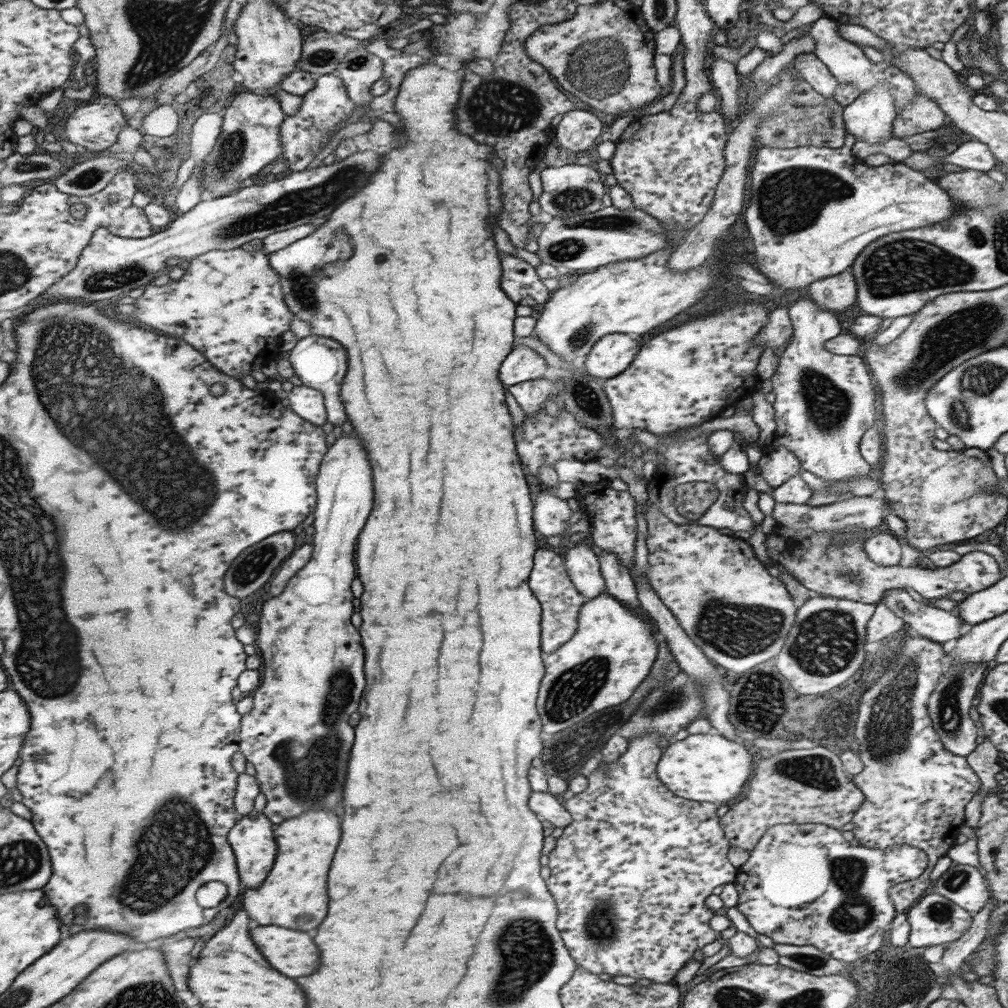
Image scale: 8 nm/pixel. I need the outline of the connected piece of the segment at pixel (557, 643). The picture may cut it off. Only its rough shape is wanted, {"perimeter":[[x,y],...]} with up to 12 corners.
{"perimeter":[[538,548],[529,588],[540,602],[541,652],[565,644],[586,601],[564,562]]}

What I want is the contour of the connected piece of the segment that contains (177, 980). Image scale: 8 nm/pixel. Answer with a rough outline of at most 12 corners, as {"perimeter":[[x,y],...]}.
{"perimeter":[[165,937],[157,946],[175,990],[188,990],[195,938]]}

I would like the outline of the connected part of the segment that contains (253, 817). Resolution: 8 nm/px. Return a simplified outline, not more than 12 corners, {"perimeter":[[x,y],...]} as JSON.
{"perimeter":[[253,809],[226,839],[239,882],[253,891],[275,860],[272,825]]}

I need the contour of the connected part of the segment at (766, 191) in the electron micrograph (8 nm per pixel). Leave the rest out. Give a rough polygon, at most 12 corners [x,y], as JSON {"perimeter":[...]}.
{"perimeter":[[755,150],[758,271],[805,291],[956,202],[901,163]]}

